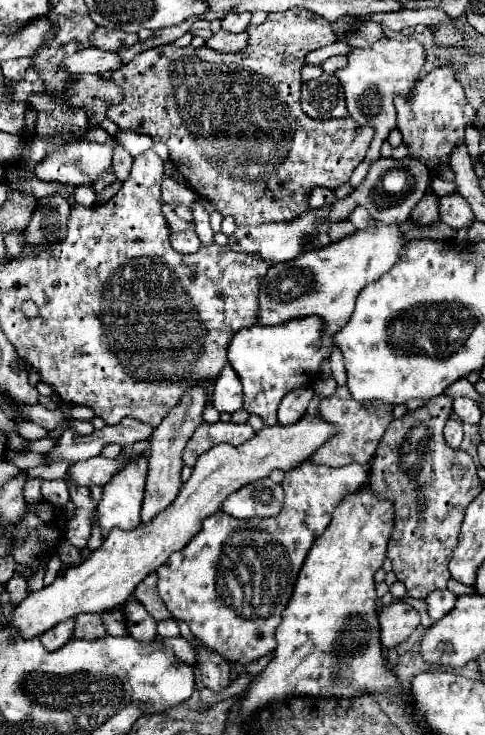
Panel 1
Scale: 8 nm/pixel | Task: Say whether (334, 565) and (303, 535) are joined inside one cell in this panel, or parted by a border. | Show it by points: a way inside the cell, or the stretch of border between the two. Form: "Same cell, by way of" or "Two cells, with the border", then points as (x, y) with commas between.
Two cells, with the border (290, 598), (293, 595), (300, 569), (312, 545), (330, 526), (334, 509), (343, 498)

